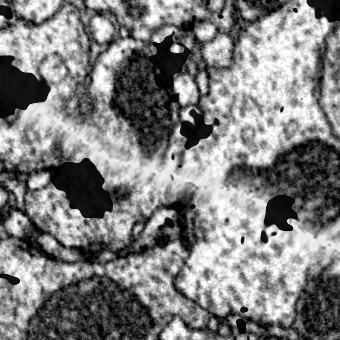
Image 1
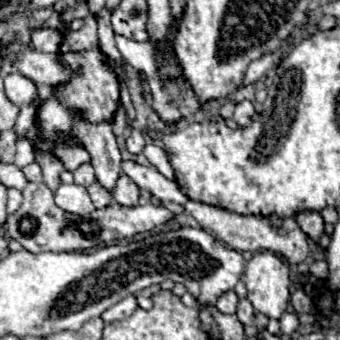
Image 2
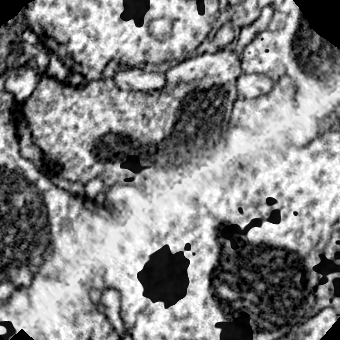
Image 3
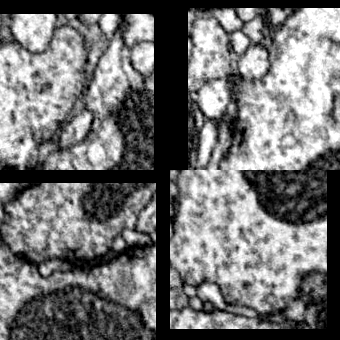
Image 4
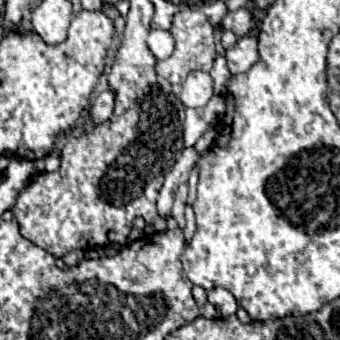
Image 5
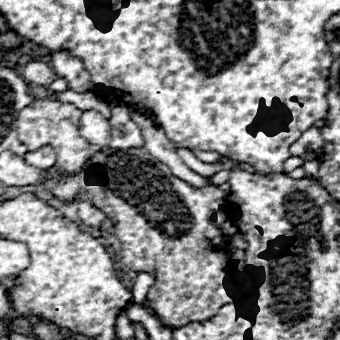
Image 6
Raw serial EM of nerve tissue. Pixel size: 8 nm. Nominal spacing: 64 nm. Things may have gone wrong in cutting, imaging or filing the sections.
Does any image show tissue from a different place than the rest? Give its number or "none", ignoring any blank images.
2

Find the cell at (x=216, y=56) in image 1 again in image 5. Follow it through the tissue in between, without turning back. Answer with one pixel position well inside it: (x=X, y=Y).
(x=241, y=59)

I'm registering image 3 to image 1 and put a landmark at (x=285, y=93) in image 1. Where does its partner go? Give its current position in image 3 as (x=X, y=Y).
(x=313, y=206)

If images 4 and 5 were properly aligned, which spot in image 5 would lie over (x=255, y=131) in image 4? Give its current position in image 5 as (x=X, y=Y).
(x=238, y=123)

